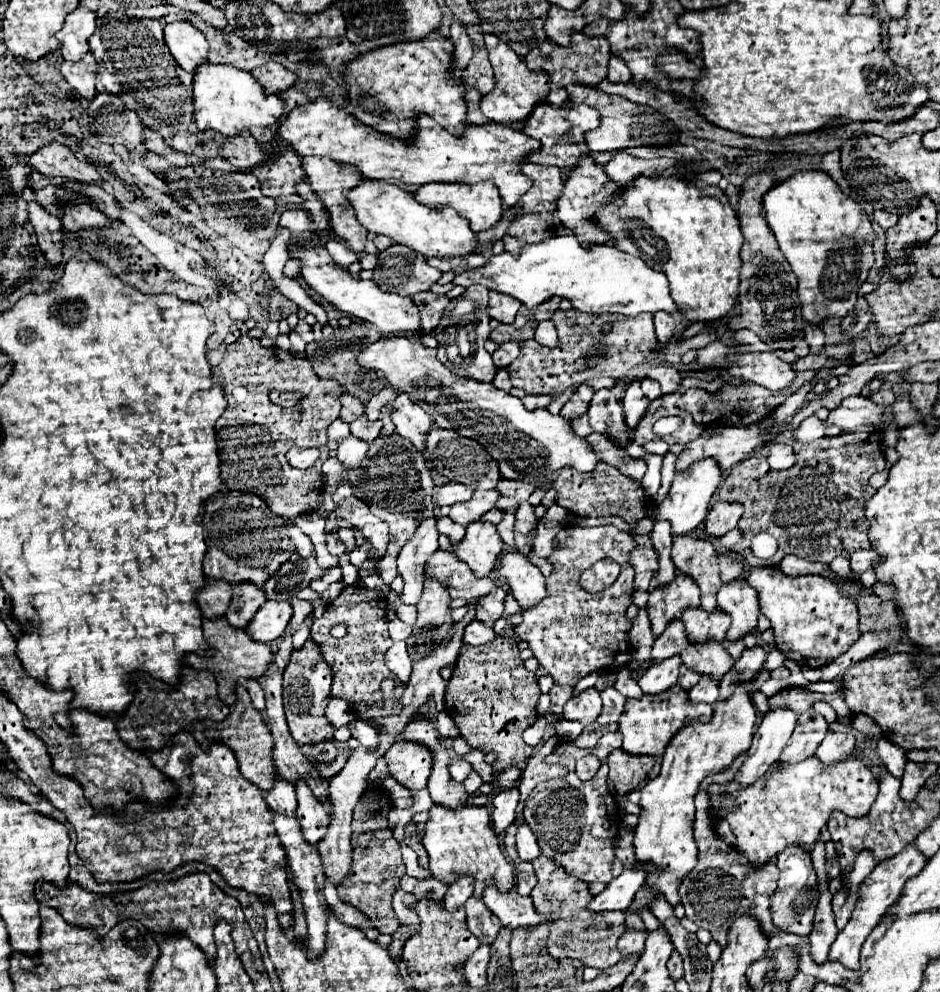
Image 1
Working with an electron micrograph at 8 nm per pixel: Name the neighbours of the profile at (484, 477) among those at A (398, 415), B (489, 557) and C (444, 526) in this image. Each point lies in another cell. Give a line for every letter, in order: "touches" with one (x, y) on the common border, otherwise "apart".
A: touches (425, 439)
B: touches (472, 522)
C: touches (456, 522)

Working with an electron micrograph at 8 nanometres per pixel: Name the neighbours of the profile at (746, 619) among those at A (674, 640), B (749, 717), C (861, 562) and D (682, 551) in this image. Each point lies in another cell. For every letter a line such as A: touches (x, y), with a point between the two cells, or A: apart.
A: apart
B: apart
C: apart
D: touches (716, 596)

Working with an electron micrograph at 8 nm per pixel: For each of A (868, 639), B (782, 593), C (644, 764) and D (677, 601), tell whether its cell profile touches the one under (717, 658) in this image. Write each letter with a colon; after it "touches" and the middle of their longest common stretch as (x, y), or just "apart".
A: apart
B: apart
C: apart
D: apart

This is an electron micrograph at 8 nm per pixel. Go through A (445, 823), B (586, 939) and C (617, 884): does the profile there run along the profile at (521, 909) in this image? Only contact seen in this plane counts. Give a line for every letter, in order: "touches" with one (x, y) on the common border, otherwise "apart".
A: touches (497, 889)
B: touches (535, 907)
C: apart

